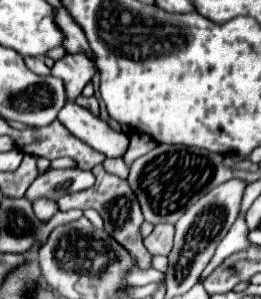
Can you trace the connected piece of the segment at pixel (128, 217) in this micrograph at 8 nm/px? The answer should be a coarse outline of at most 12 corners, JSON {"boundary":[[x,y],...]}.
{"boundary":[[102,165],[96,183],[58,199],[60,211],[96,209],[104,231],[150,269],[144,221],[128,181]]}

